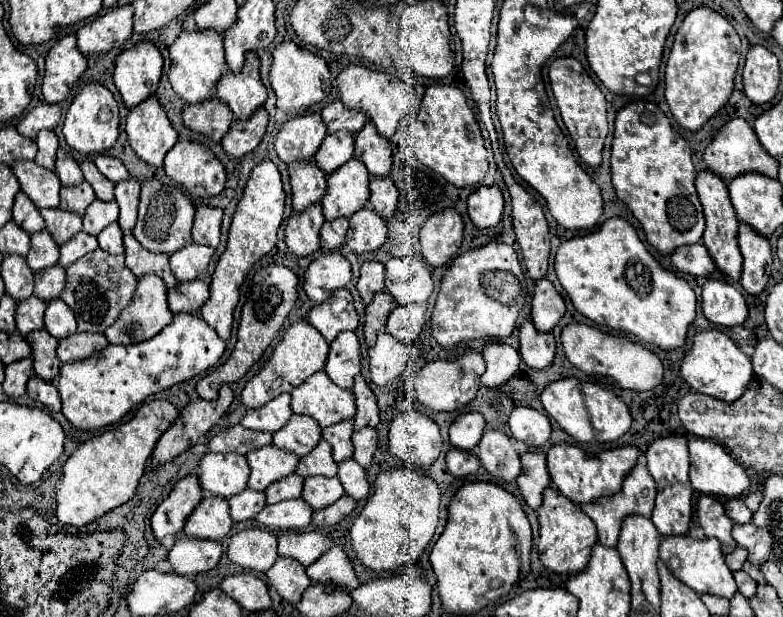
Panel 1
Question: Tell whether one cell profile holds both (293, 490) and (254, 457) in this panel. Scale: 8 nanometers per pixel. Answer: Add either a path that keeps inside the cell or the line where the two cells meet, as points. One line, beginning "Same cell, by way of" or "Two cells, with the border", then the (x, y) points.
Two cells, with the border (265, 492), (271, 483), (280, 481), (296, 472)

